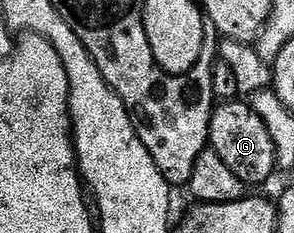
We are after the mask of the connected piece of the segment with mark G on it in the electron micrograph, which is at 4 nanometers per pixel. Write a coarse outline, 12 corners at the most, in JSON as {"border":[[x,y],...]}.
{"border":[[222,100],[209,149],[247,187],[278,170],[276,144],[249,101]]}

